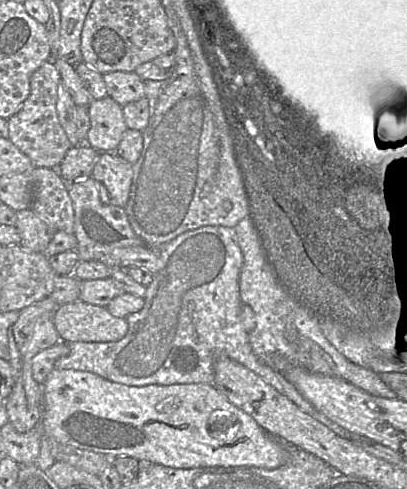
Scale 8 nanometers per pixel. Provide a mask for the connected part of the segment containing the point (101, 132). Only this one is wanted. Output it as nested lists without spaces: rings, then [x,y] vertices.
[[[107,96],[92,100],[88,113],[91,126],[84,145],[98,152],[115,152],[123,134],[129,129],[124,120],[122,106]]]

